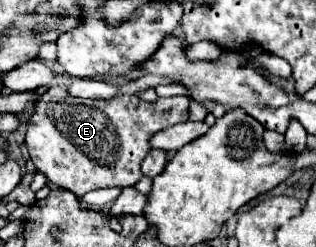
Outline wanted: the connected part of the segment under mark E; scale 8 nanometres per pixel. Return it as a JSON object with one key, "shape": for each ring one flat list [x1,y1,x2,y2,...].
{"shape":[[52,87,46,91,36,103,34,115,28,121,26,131,26,147,30,151,30,159,36,169,46,175,50,183,56,187,68,189,78,197,84,197,88,191,104,189,104,187,130,187,136,185,142,177,140,163,150,153,150,137,166,127,188,121,188,97,168,97,158,99,156,103,146,103,136,95,116,95,108,101,104,99,78,99,64,93,62,87]]}

